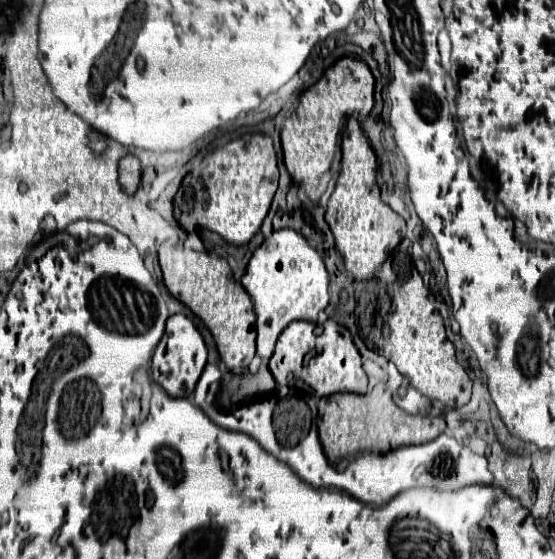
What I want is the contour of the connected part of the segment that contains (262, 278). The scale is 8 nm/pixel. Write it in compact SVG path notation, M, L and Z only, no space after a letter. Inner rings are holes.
M293 229L275 231L267 237L253 253L241 285L251 295L257 315L257 355L267 361L273 353L279 333L291 321L311 321L317 323L319 311L327 307L329 275L319 253Z

